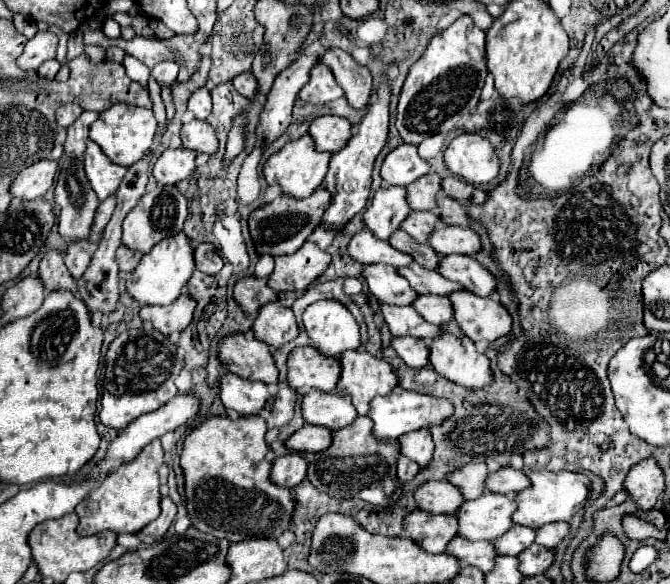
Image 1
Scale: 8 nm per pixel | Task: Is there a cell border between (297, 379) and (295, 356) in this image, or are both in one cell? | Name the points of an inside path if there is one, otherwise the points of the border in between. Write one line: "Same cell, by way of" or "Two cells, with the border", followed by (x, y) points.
Same cell, by way of (306, 376)

